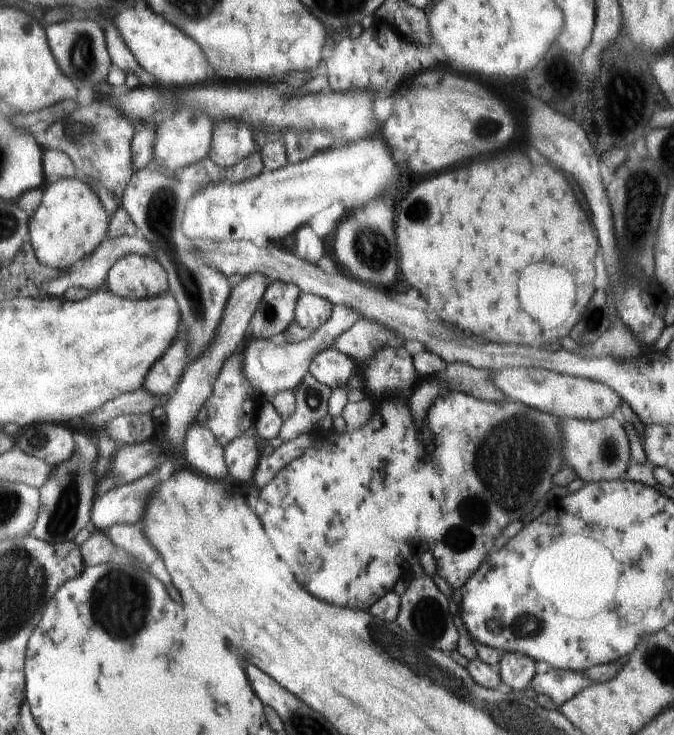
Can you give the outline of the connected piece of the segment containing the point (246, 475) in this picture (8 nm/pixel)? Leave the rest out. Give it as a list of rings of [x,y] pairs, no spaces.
[[[251,432],[236,439],[223,447],[225,465],[228,469],[228,476],[238,480],[238,482],[251,482],[253,472],[257,467],[260,456],[256,446],[256,435]]]

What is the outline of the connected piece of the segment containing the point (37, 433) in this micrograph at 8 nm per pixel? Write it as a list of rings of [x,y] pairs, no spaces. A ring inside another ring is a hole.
[[[40,423],[27,427],[16,446],[26,454],[49,462],[53,467],[63,465],[75,452],[73,427],[60,423]]]

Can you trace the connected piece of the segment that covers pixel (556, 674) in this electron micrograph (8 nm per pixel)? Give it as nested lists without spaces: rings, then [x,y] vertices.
[[[550,669],[538,671],[532,684],[539,695],[549,696],[557,705],[561,705],[594,682],[582,672]]]

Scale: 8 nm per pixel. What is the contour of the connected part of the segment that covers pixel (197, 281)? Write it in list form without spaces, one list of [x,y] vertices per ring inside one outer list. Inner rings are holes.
[[[203,158],[194,166],[185,166],[181,177],[169,178],[156,166],[148,166],[134,172],[131,182],[123,193],[121,206],[127,210],[137,226],[138,235],[153,244],[156,259],[167,271],[171,281],[171,293],[179,303],[182,322],[187,328],[187,353],[189,362],[197,359],[214,341],[224,309],[230,300],[232,284],[212,267],[208,267],[193,248],[191,240],[182,231],[186,206],[200,186],[222,183],[226,170],[211,158]]]

